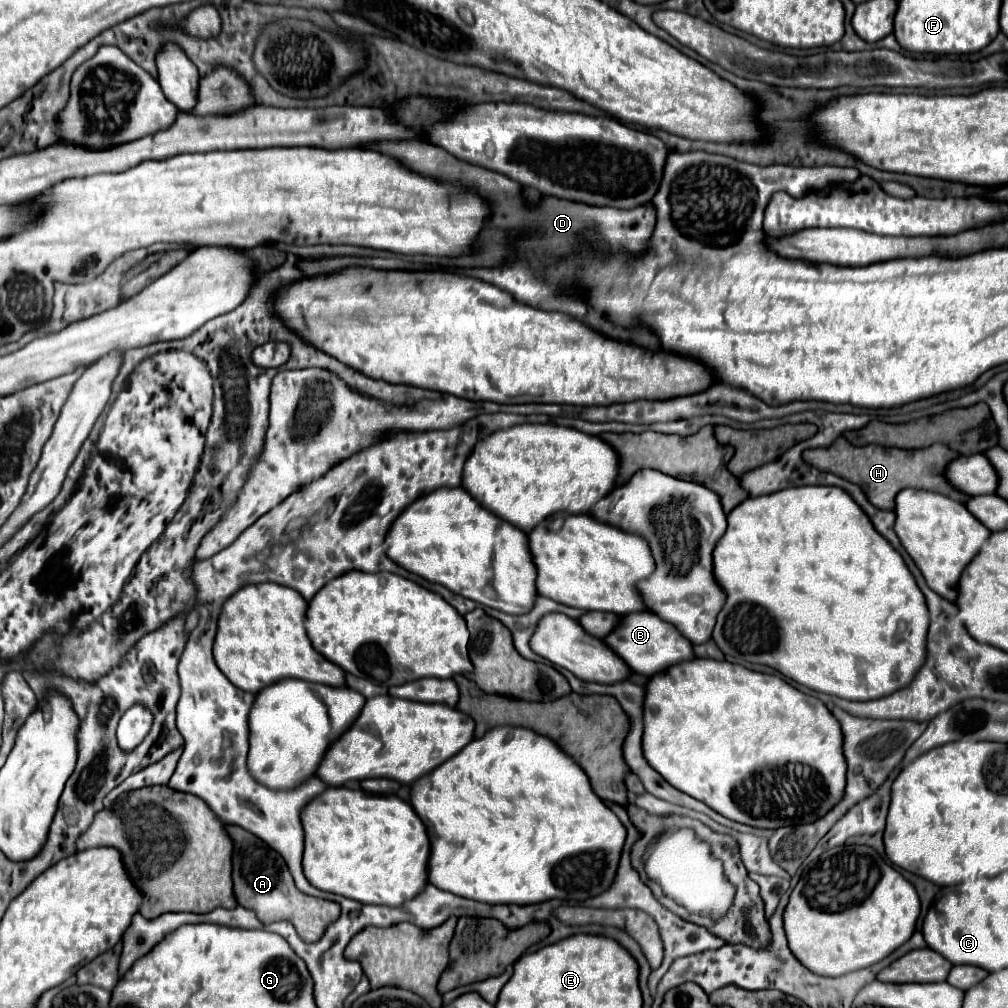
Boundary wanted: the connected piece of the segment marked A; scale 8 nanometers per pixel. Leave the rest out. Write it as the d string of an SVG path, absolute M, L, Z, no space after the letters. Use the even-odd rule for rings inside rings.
M228 826L228 834L234 840L234 896L240 906L254 910L258 920L268 926L272 922L280 920L290 920L298 932L298 936L306 942L316 942L322 938L326 928L338 920L340 916L340 906L330 900L322 898L312 898L302 894L296 886L294 880L286 868L286 862L282 856L274 850L270 850L260 838L254 834L246 832L240 826Z

